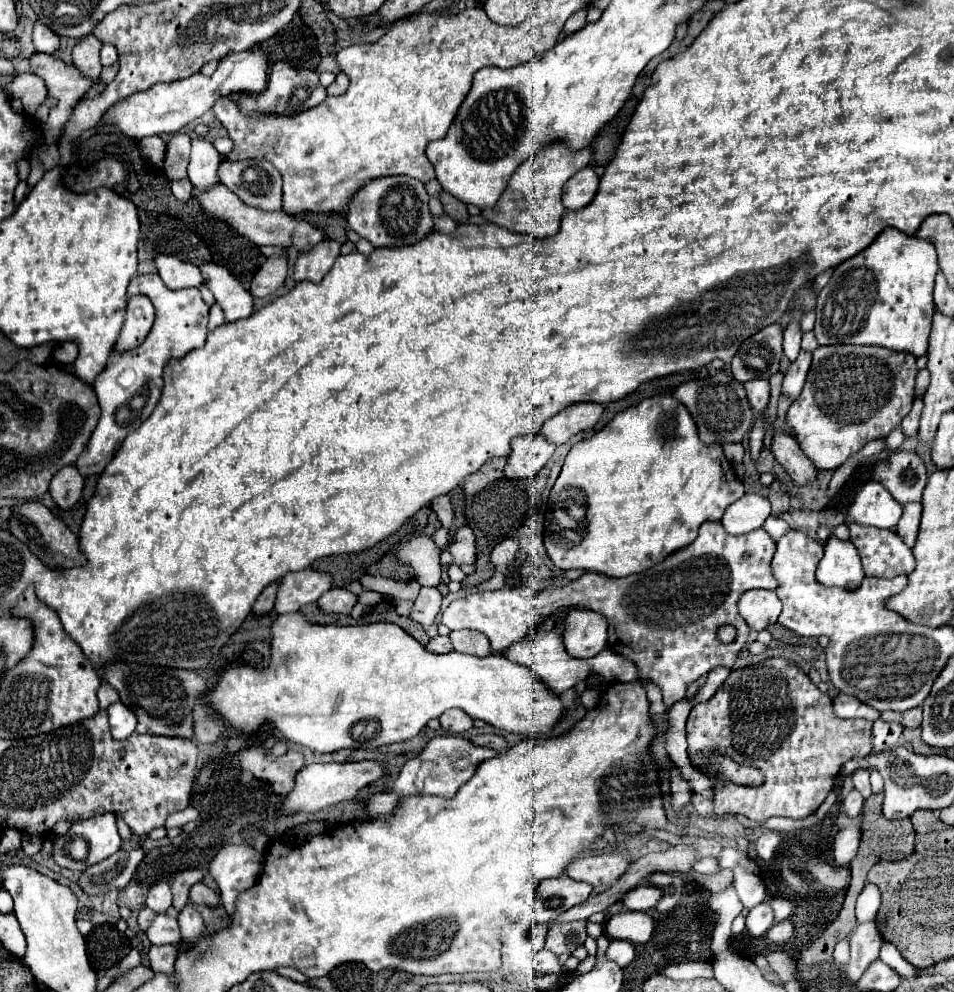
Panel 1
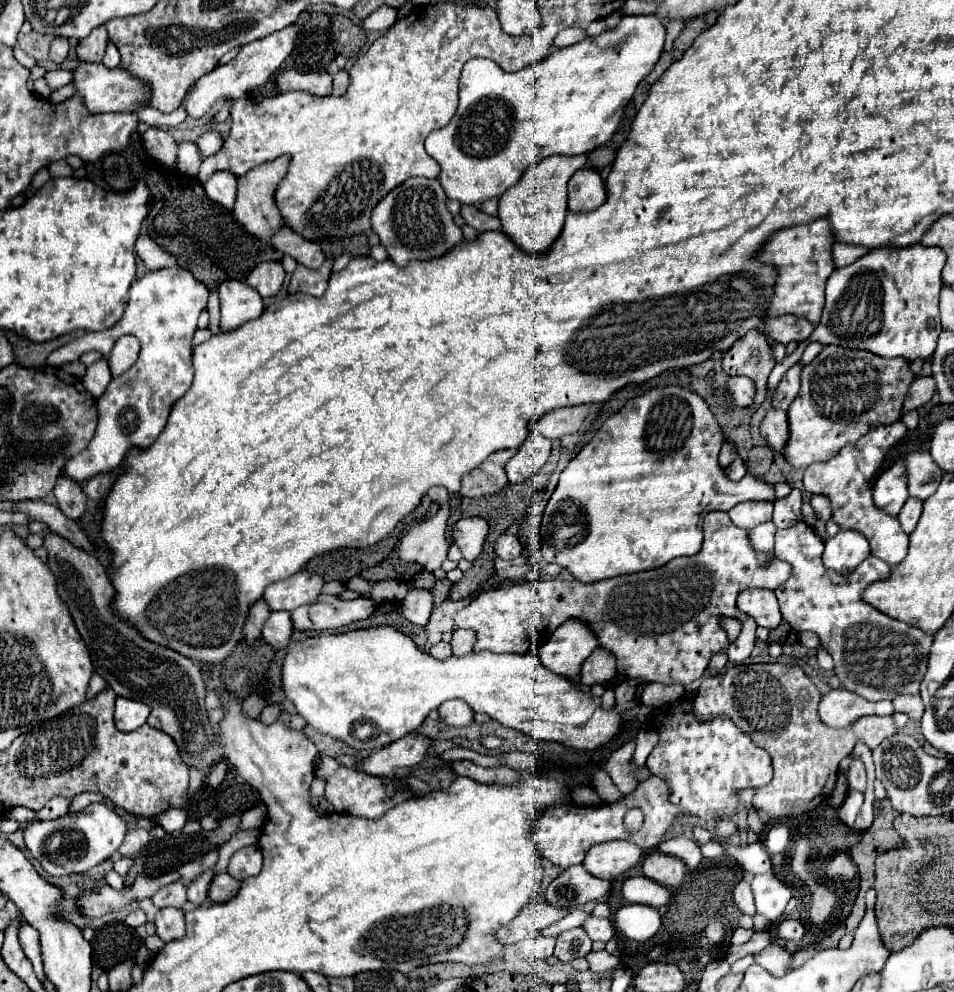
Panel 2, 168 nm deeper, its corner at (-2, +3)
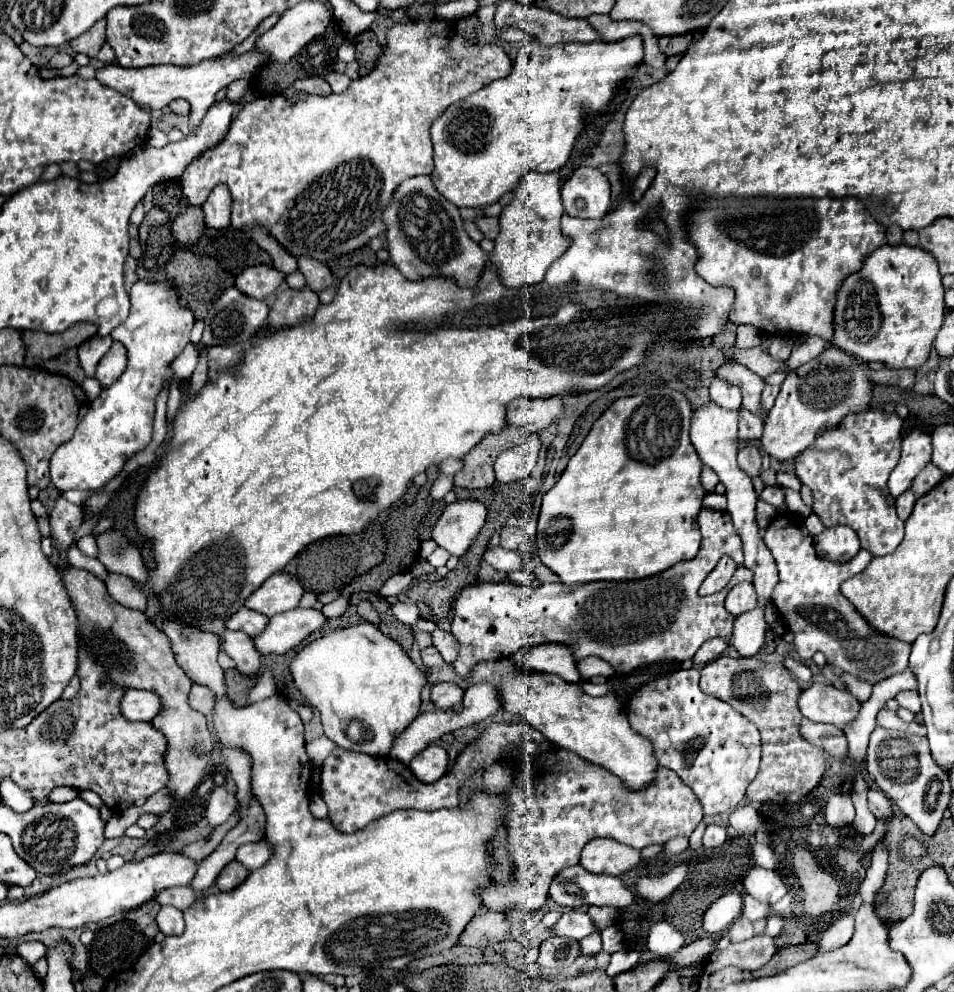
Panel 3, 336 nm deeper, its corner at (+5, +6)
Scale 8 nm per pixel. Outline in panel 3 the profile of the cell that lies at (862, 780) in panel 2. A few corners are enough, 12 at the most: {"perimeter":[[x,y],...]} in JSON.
{"perimeter":[[804,718],[800,732],[832,758],[848,756],[848,740],[830,724]]}

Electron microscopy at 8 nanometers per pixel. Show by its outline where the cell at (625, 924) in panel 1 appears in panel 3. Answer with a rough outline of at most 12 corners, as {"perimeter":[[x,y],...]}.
{"perimeter":[[566,868],[550,884],[560,906],[628,908],[634,894],[614,876]]}

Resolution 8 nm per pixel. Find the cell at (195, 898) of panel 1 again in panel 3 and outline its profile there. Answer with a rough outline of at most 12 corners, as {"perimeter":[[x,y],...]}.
{"perimeter":[[232,862],[218,874],[220,892],[230,892],[248,874],[242,864]]}

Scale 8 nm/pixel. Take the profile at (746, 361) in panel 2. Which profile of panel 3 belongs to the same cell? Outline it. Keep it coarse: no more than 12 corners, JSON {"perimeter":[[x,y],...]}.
{"perimeter":[[738,412],[738,438],[754,442],[762,436],[762,420],[746,412]]}

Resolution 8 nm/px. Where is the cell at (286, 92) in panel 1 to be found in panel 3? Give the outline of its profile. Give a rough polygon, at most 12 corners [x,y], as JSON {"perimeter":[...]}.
{"perimeter":[[330,72],[326,82],[332,92],[344,92],[350,78],[340,72]]}

